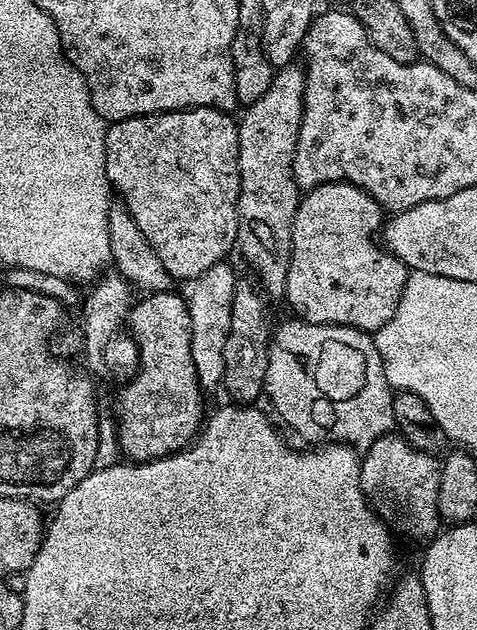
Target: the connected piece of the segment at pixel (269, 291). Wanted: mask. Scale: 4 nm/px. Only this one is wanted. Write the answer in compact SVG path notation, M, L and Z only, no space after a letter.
M293 64L291 66L281 66L273 73L270 80L270 88L266 88L266 92L253 102L247 103L244 115L239 115L238 118L238 168L240 169L240 199L236 205L238 212L238 232L236 233L235 249L240 250L240 254L246 261L252 265L252 270L255 281L258 283L261 291L269 299L280 298L283 299L286 294L286 280L288 279L288 269L290 268L290 256L292 255L292 229L294 228L294 216L296 209L300 206L300 199L302 191L296 185L294 180L294 152L298 148L298 132L302 128L302 114L304 112L304 93L306 92L306 80L304 79L303 65Z

